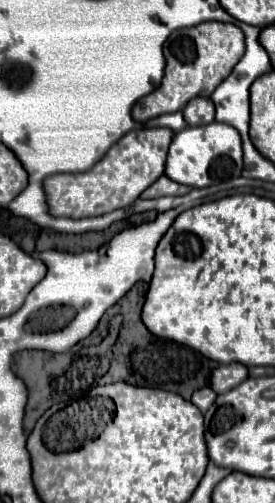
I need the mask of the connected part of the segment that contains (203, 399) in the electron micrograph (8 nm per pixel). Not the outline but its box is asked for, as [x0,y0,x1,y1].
[192,387,216,411]

